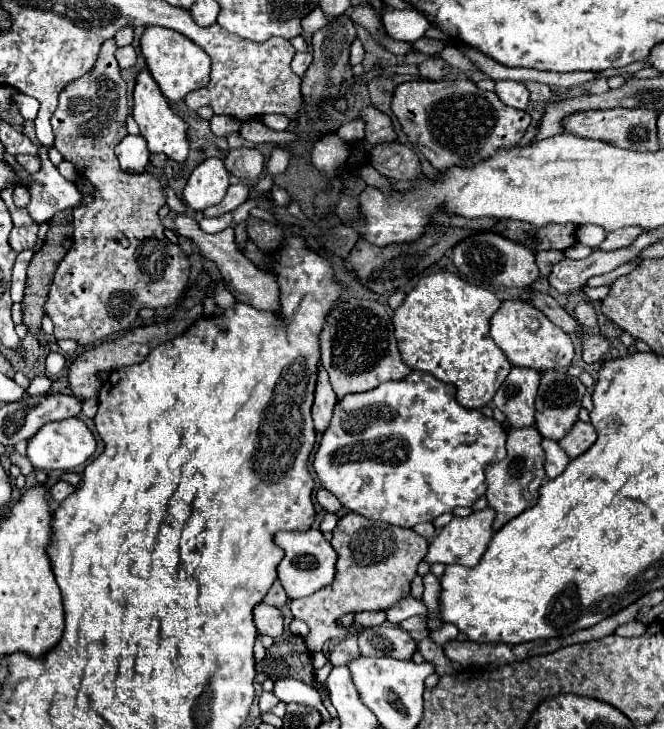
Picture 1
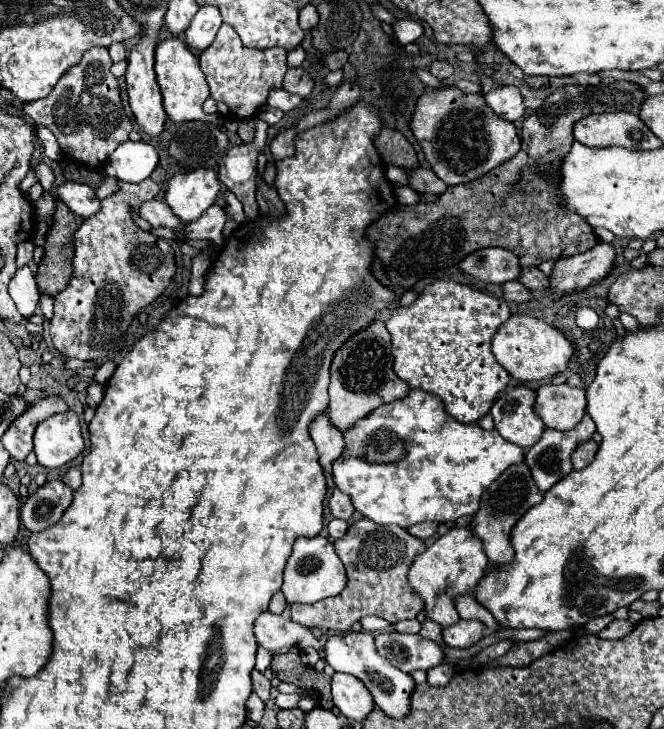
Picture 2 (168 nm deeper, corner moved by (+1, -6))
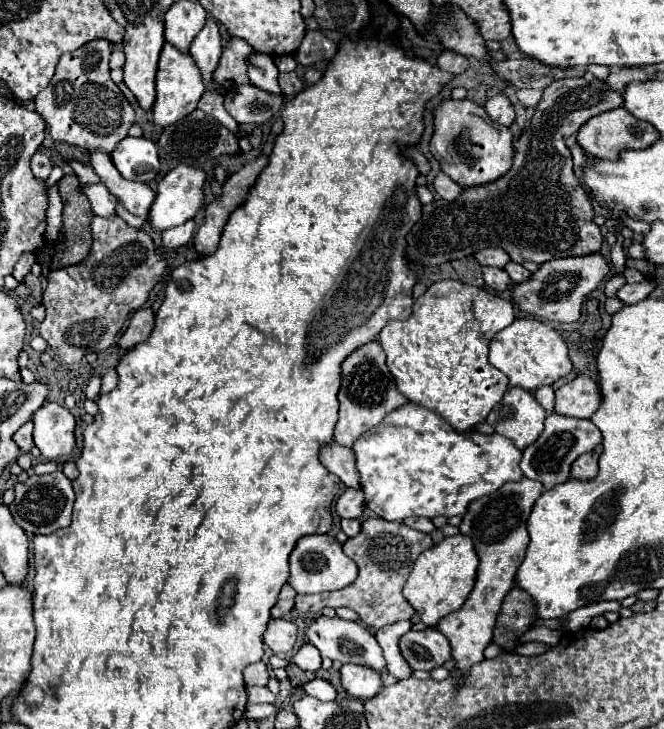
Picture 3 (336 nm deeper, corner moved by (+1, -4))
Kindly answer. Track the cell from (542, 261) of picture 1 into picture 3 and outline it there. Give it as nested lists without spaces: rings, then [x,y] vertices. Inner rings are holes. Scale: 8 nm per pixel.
[[[514,261],[506,263],[506,265],[504,265],[504,271],[510,275],[512,283],[520,283],[522,279],[528,279],[528,277],[530,277],[530,271],[524,269],[520,263],[514,263]]]

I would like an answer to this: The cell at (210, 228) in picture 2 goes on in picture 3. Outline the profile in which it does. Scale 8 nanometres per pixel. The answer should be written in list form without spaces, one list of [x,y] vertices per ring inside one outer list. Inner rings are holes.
[[[188,221],[188,223],[180,225],[180,227],[174,227],[174,229],[164,231],[164,233],[162,233],[160,251],[162,251],[162,253],[168,253],[168,251],[174,251],[174,249],[186,245],[186,243],[192,239],[194,231],[196,231],[196,223],[194,223],[194,221]]]

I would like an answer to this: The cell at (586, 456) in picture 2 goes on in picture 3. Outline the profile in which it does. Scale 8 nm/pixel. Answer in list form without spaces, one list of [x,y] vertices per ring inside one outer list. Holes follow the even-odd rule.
[[[584,453],[572,463],[572,479],[594,479],[598,475],[598,455]]]

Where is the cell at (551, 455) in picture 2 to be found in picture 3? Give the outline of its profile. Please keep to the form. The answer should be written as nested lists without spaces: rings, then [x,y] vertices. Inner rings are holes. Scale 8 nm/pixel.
[[[552,413],[546,417],[544,431],[538,437],[538,441],[524,449],[524,457],[520,461],[520,467],[528,479],[540,481],[544,489],[552,489],[564,481],[570,479],[570,465],[584,453],[590,453],[596,449],[596,445],[602,443],[602,433],[596,429],[592,421],[564,417],[558,413]]]

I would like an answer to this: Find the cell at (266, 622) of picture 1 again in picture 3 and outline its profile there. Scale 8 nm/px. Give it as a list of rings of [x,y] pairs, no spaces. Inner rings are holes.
[[[270,619],[264,633],[264,643],[274,655],[286,655],[296,645],[296,625],[290,619]]]

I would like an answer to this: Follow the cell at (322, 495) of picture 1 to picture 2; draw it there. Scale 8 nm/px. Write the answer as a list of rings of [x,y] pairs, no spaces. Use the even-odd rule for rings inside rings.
[[[338,489],[332,493],[332,497],[328,501],[328,507],[332,511],[332,517],[336,517],[336,519],[350,519],[352,513],[354,513],[350,497],[344,495],[344,493],[340,493]]]

